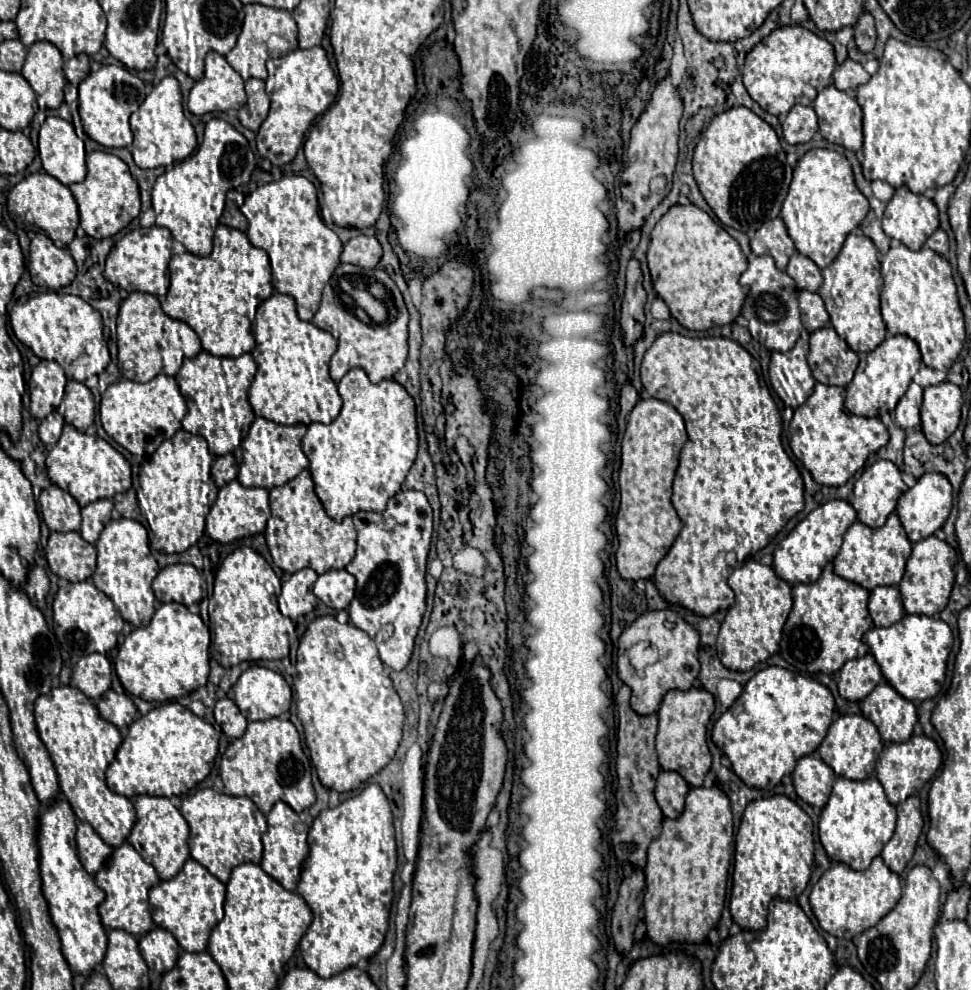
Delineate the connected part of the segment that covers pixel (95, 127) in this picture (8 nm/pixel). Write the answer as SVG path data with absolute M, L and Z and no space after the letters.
M114 64L100 66L96 72L90 72L88 78L82 80L78 86L78 104L80 104L78 110L84 132L106 148L130 146L132 138L130 138L128 118L144 98L146 98L146 88L138 76L130 74L122 66L114 66Z

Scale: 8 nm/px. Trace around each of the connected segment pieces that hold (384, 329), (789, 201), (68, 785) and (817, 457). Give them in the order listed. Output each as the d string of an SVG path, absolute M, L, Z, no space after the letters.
M375 268L366 274L382 283L385 289L394 288L394 290L387 290L392 292L394 310L392 310L392 316L384 324L366 324L366 322L358 320L358 316L352 310L348 310L346 304L342 302L342 298L336 294L334 282L328 282L324 286L320 308L312 318L312 322L318 328L330 332L338 340L338 350L330 360L330 376L334 382L340 382L340 378L352 368L364 368L372 382L392 378L405 365L408 356L408 310L400 290L382 269Z
M812 148L794 168L794 178L782 204L780 218L784 220L796 250L814 260L822 270L838 256L846 236L860 226L868 208L868 200L858 190L846 156L828 148Z
M76 686L52 688L48 694L38 696L34 706L40 738L50 752L60 790L70 802L74 814L88 822L108 846L120 846L136 822L132 802L126 796L112 792L104 778L104 772L122 742L120 730L112 722L100 718L94 702Z
M818 382L806 402L794 410L788 440L792 454L810 470L818 484L842 486L850 476L856 474L856 470L866 464L870 454L888 444L888 430L880 418L850 414L844 408L842 386L828 386Z

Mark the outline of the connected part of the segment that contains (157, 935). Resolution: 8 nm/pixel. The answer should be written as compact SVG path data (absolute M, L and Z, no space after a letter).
M154 928L154 930L146 932L144 936L140 936L138 948L140 948L140 954L142 954L144 962L148 964L148 968L158 974L172 970L178 954L180 954L180 946L178 946L176 938L164 928Z

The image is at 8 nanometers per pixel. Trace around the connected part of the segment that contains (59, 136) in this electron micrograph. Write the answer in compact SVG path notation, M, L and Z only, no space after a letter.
M48 116L38 136L38 156L44 170L70 186L86 176L84 142L76 136L74 126L58 116Z

